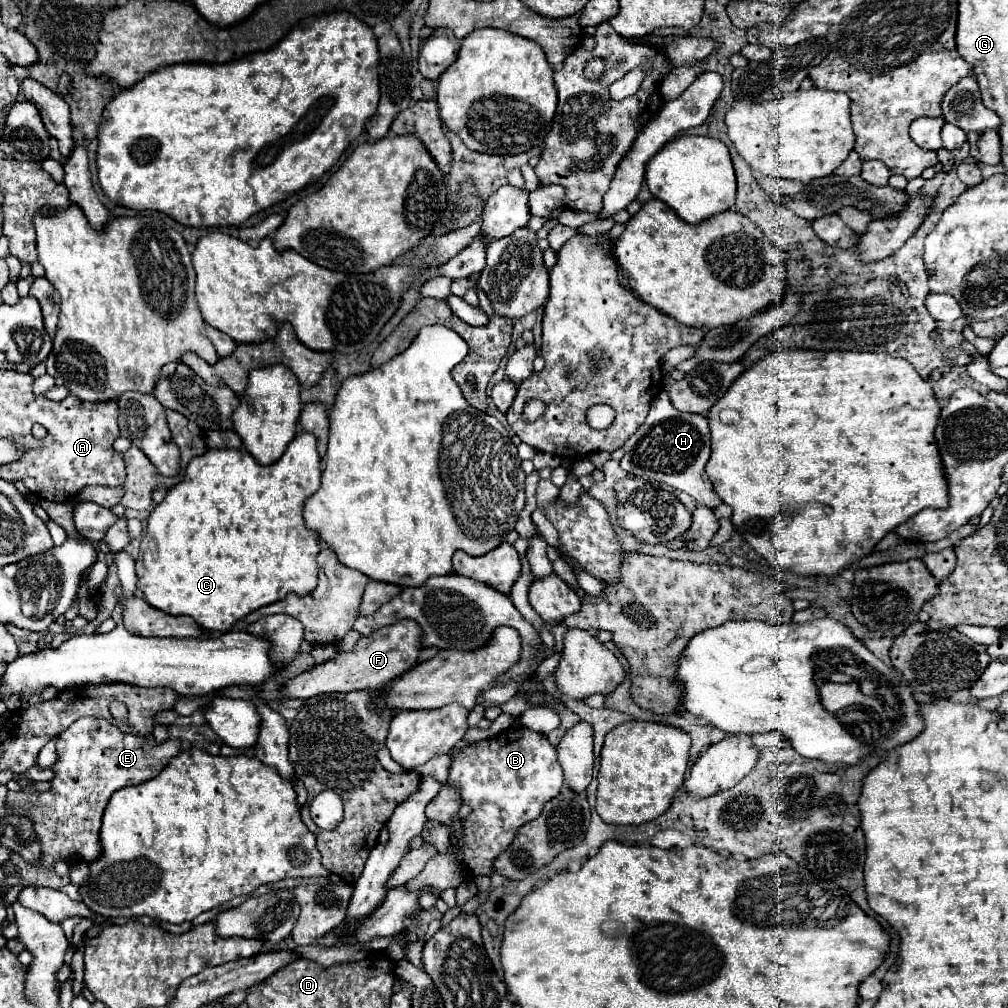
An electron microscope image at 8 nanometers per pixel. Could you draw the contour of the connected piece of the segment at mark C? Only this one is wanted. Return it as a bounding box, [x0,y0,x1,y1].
[137,431,321,631]

